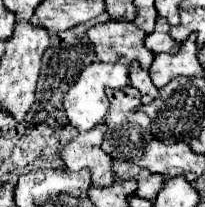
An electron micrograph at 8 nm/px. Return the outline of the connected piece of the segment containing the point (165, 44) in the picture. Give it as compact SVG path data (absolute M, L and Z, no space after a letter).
M158 17L156 21L156 29L152 33L146 35L144 45L152 51L152 53L176 53L180 49L180 43L176 43L170 35L168 35L168 23L164 23L164 19Z

